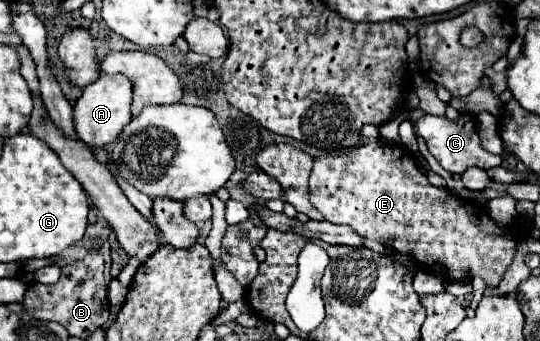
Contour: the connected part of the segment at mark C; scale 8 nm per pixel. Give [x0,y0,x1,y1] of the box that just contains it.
[413,114,503,174]

